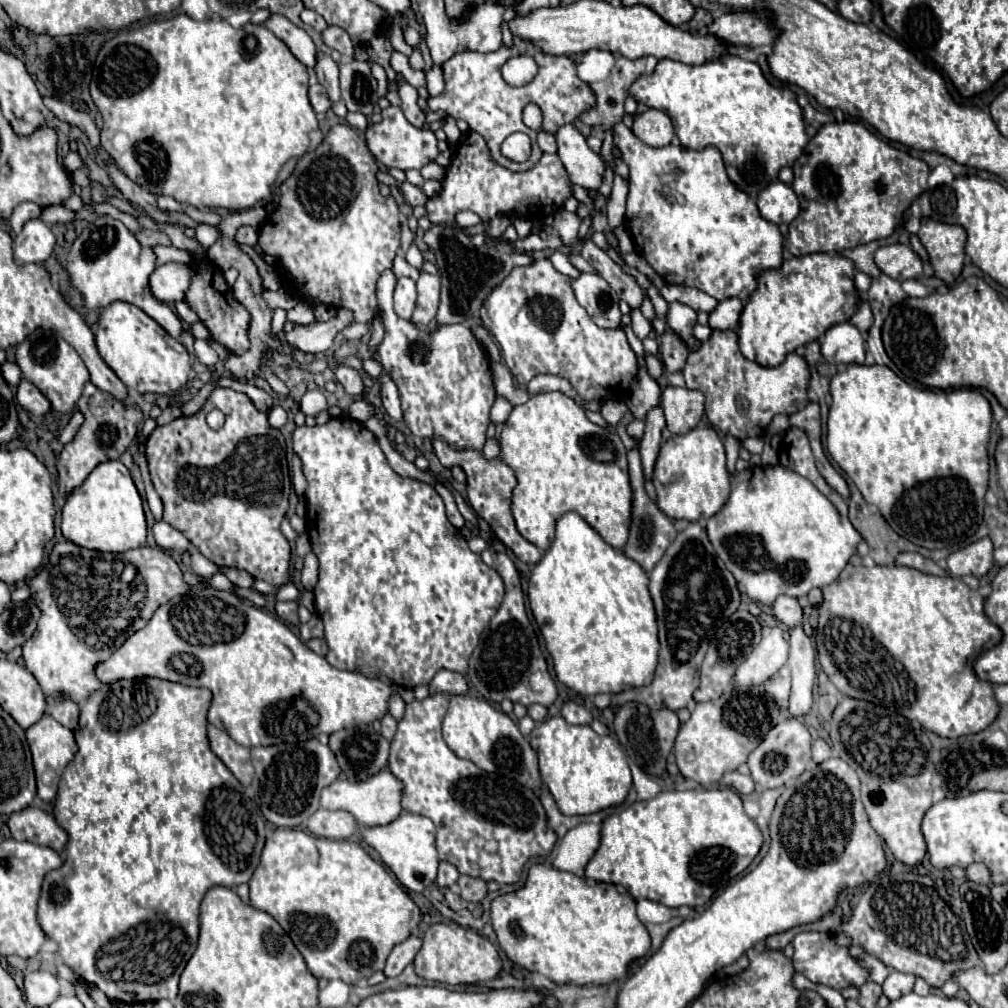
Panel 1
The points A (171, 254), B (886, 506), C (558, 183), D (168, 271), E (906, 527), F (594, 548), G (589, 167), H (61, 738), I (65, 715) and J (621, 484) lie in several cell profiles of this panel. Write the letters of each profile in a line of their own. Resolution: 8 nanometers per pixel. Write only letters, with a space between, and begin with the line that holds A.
A
B E
C
D
F
G
H
I
J

